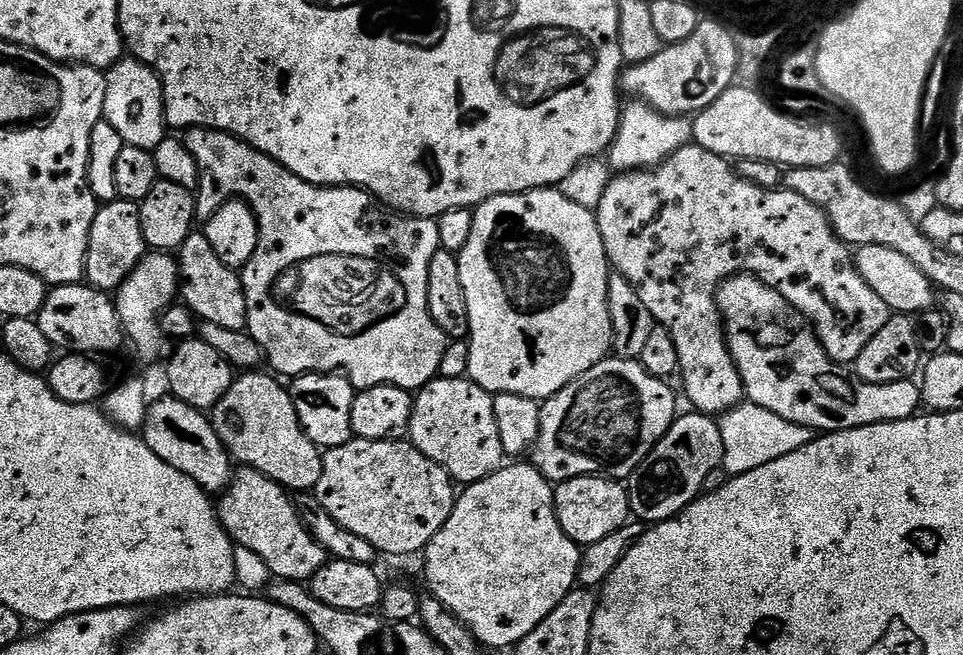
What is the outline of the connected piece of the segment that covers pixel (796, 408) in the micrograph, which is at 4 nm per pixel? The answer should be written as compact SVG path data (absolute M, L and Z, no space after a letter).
M741 274L724 281L715 294L725 345L739 372L745 397L753 404L827 434L858 426L908 420L921 407L920 386L909 378L889 384L865 384L833 362L820 347L803 316L773 288Z

